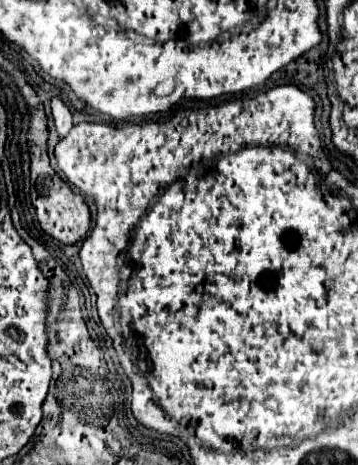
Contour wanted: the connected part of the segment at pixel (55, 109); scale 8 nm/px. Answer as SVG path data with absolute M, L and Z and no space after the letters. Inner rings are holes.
M58 97L52 99L52 117L54 117L54 127L58 137L68 135L72 129L72 113L70 113L70 107L64 105L64 101Z

